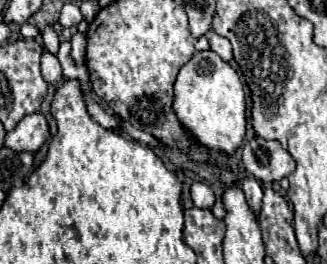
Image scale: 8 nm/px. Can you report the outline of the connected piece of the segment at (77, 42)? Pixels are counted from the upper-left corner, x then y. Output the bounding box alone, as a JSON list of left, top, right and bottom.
[70,32,86,66]

